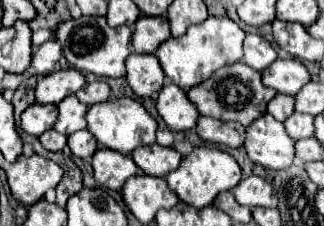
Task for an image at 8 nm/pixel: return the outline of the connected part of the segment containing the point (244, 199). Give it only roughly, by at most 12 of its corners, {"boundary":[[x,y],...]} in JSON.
{"boundary":[[260,176],[244,178],[234,188],[242,206],[276,208],[272,184]]}

